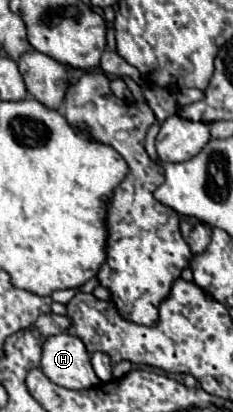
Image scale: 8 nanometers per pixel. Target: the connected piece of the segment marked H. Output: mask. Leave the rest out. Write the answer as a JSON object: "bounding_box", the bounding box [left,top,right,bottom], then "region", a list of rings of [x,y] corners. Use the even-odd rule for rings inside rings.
{"bounding_box":[41,333,101,389],"region":[[[69,333],[47,337],[41,355],[41,371],[49,381],[67,389],[91,389],[101,385],[97,375],[93,375],[85,345]]]}

